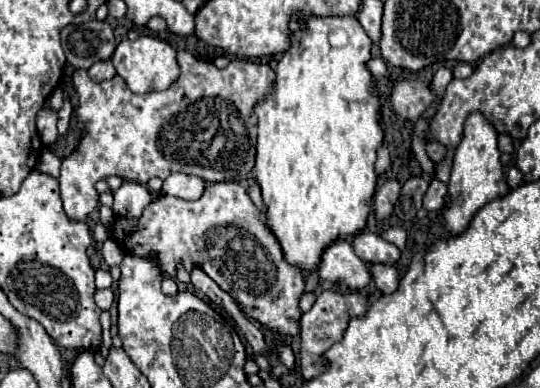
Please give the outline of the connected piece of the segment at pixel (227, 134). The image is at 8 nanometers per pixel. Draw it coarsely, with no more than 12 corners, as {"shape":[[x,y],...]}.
{"shape":[[187,51],[167,91],[73,71],[87,135],[61,163],[69,219],[107,175],[209,183],[255,167],[269,65]]}

